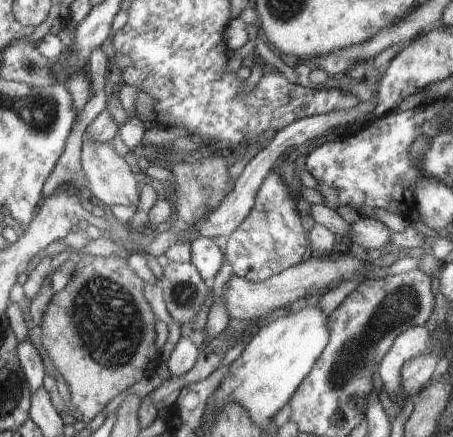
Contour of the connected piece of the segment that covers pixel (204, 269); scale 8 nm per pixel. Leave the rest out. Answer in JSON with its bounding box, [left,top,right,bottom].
[191,237,225,281]

